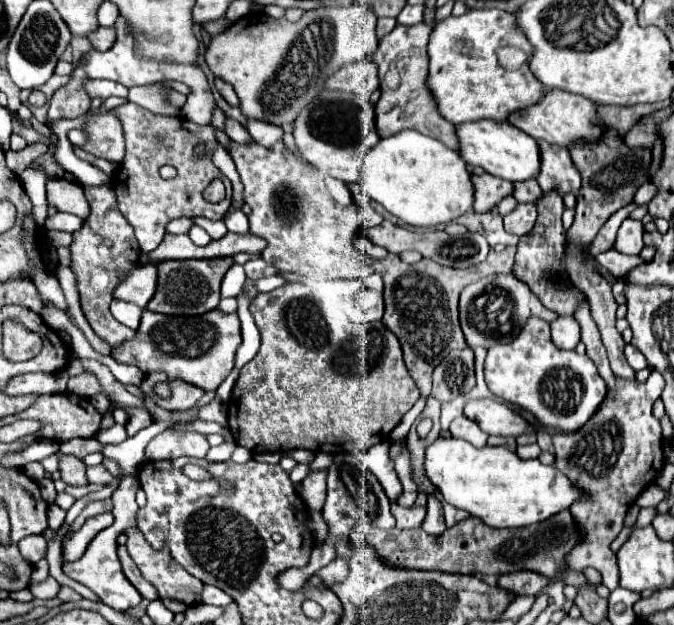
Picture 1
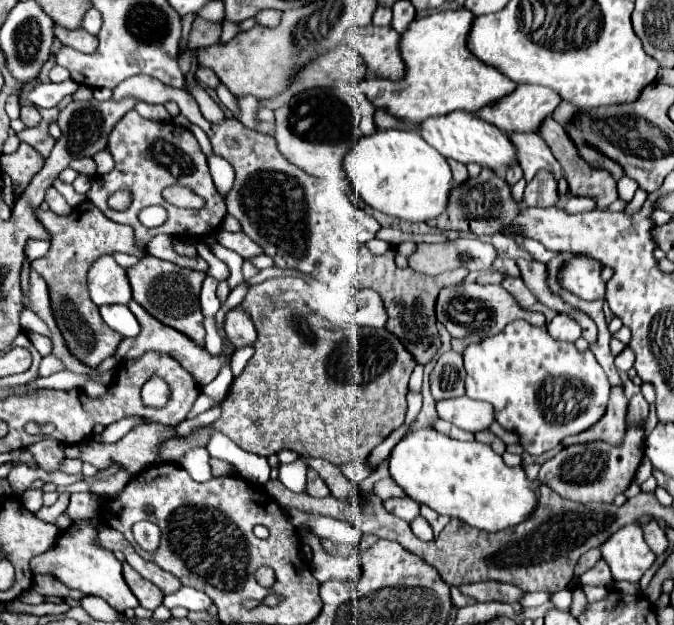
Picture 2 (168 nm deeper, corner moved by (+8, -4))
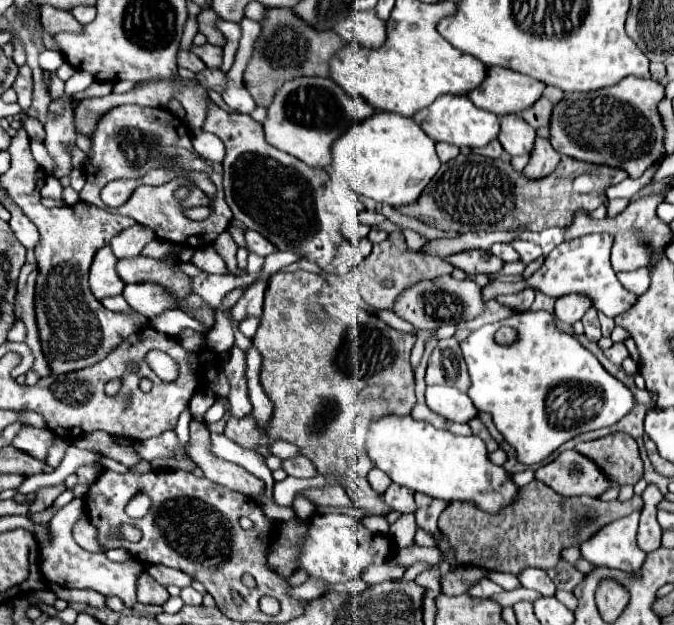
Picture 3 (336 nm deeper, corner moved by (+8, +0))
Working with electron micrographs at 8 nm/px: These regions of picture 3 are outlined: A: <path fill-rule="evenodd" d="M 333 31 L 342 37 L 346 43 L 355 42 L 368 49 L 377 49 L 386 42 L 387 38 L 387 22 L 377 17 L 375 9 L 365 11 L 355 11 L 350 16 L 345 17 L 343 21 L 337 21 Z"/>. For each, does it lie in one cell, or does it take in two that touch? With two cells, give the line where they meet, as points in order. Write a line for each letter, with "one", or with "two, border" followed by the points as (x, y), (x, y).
A: one

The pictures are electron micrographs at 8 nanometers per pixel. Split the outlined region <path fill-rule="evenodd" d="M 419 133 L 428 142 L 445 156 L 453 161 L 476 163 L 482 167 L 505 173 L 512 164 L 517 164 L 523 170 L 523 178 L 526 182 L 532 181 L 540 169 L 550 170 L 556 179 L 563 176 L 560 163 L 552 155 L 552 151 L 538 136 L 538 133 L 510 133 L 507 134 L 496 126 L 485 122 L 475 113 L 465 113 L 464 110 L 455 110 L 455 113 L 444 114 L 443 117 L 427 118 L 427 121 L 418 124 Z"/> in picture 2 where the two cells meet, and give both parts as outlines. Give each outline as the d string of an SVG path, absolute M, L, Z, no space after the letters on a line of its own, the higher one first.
M455 110L455 113L444 114L443 117L427 118L427 121L419 123L418 127L425 142L436 148L447 159L451 158L464 165L475 162L503 174L509 166L515 164L516 150L507 133L485 122L475 113Z
M510 133L514 149L516 150L515 164L523 170L523 178L526 182L532 181L540 169L550 170L556 179L563 176L560 163L552 155L552 151L538 136L538 133Z

